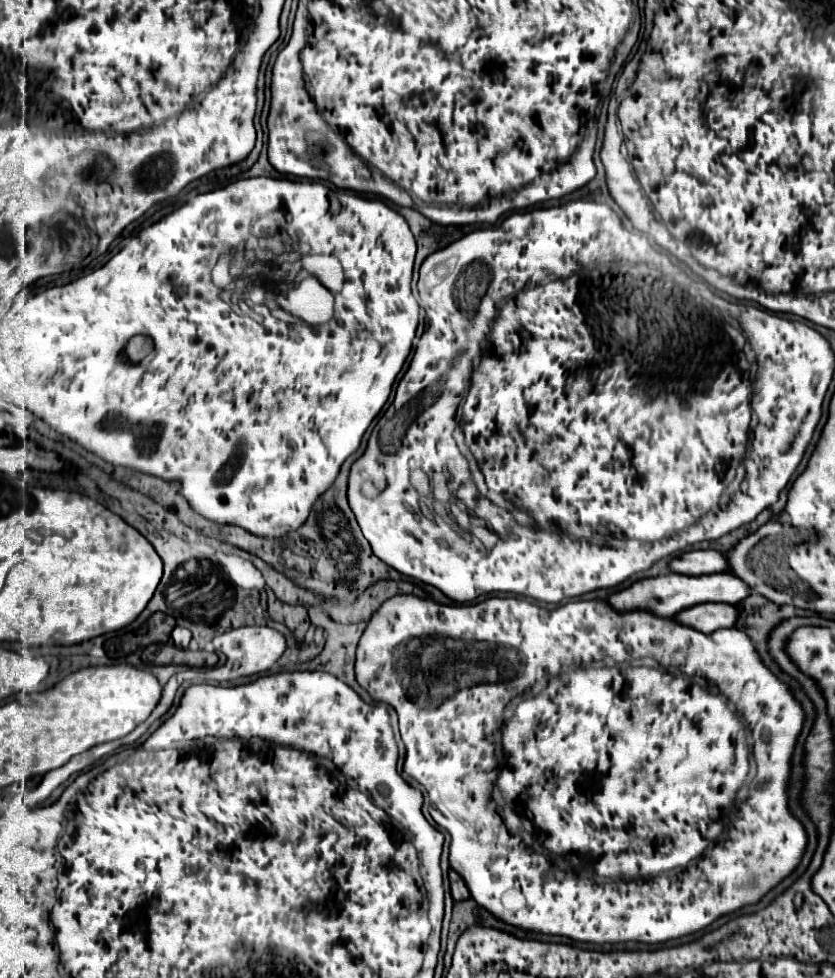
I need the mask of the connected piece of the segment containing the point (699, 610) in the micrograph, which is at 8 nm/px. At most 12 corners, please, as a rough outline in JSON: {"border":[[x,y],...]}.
{"border":[[701,603],[675,617],[705,633],[735,627],[737,607]]}

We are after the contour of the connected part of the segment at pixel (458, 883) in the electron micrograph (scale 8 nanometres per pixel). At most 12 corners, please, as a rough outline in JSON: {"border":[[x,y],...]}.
{"border":[[453,869],[449,871],[453,901],[469,899],[467,885]]}

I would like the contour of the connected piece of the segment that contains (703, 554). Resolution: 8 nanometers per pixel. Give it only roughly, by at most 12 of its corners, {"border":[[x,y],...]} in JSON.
{"border":[[689,551],[671,561],[671,571],[709,575],[729,571],[719,551]]}

